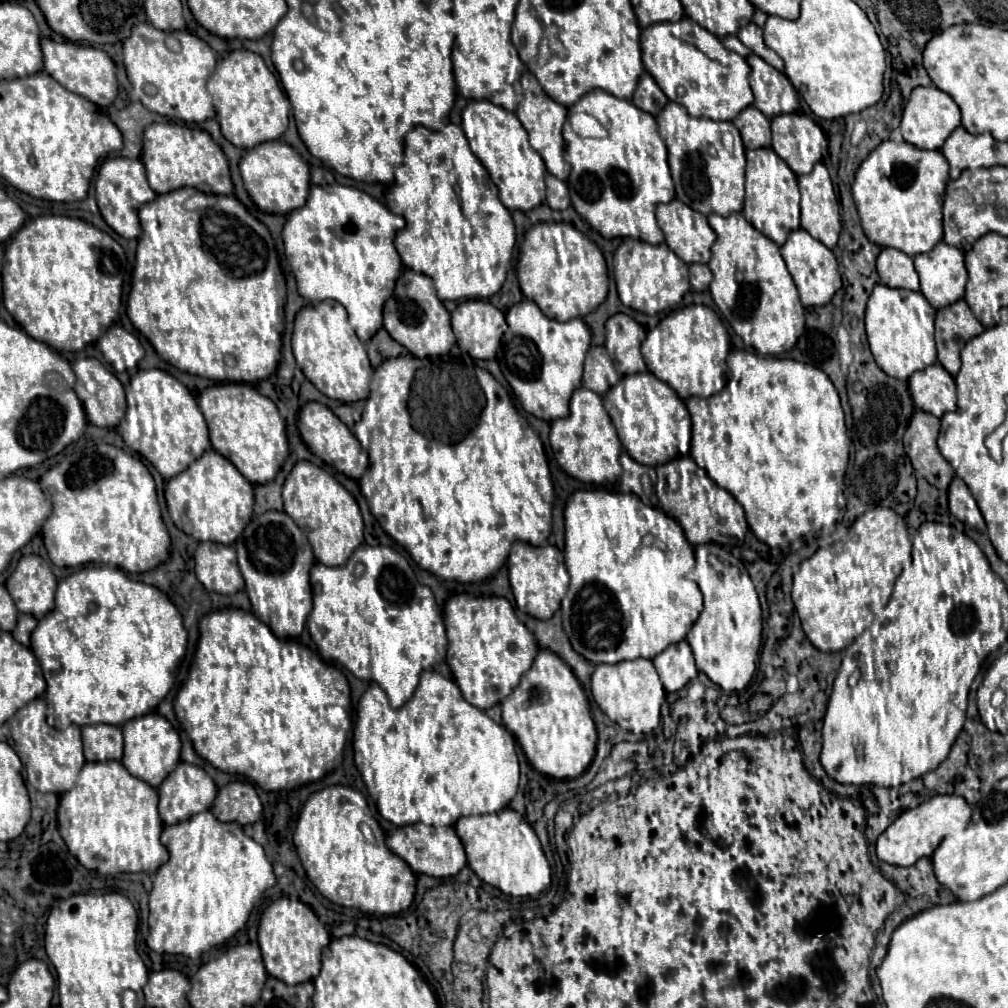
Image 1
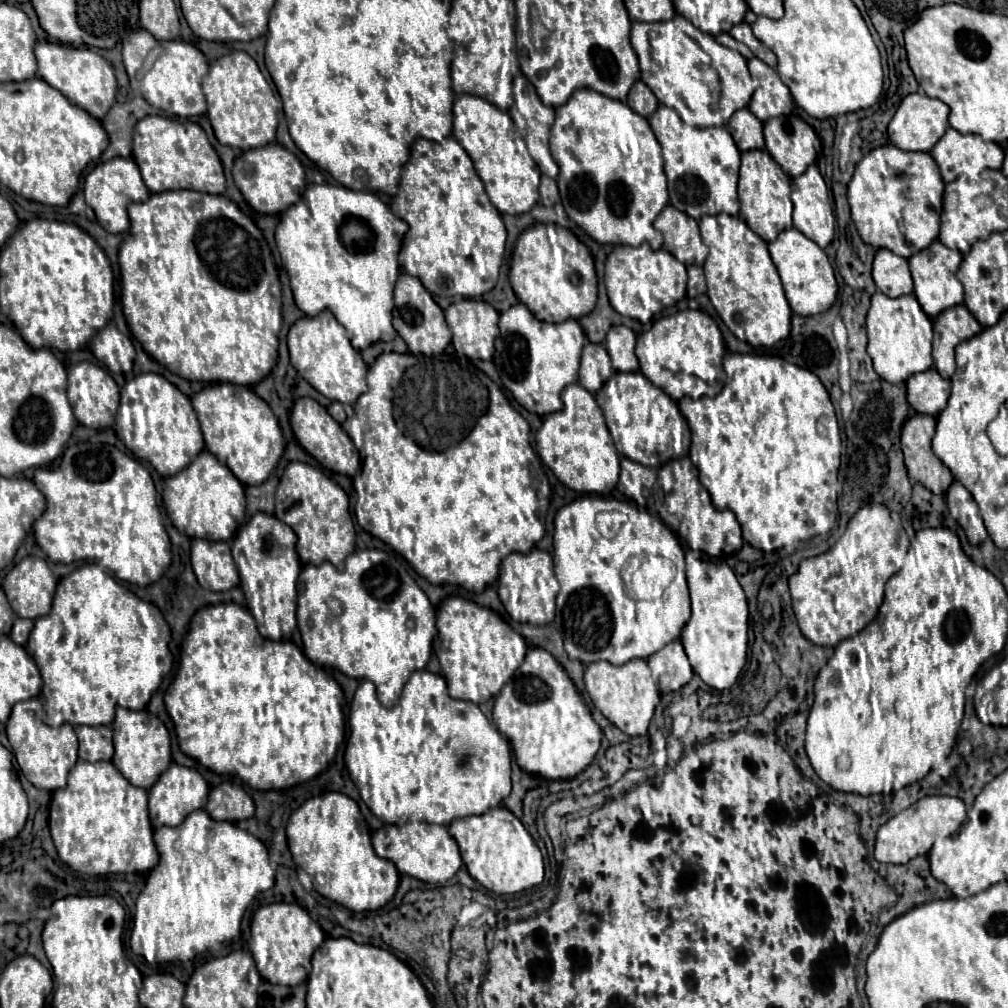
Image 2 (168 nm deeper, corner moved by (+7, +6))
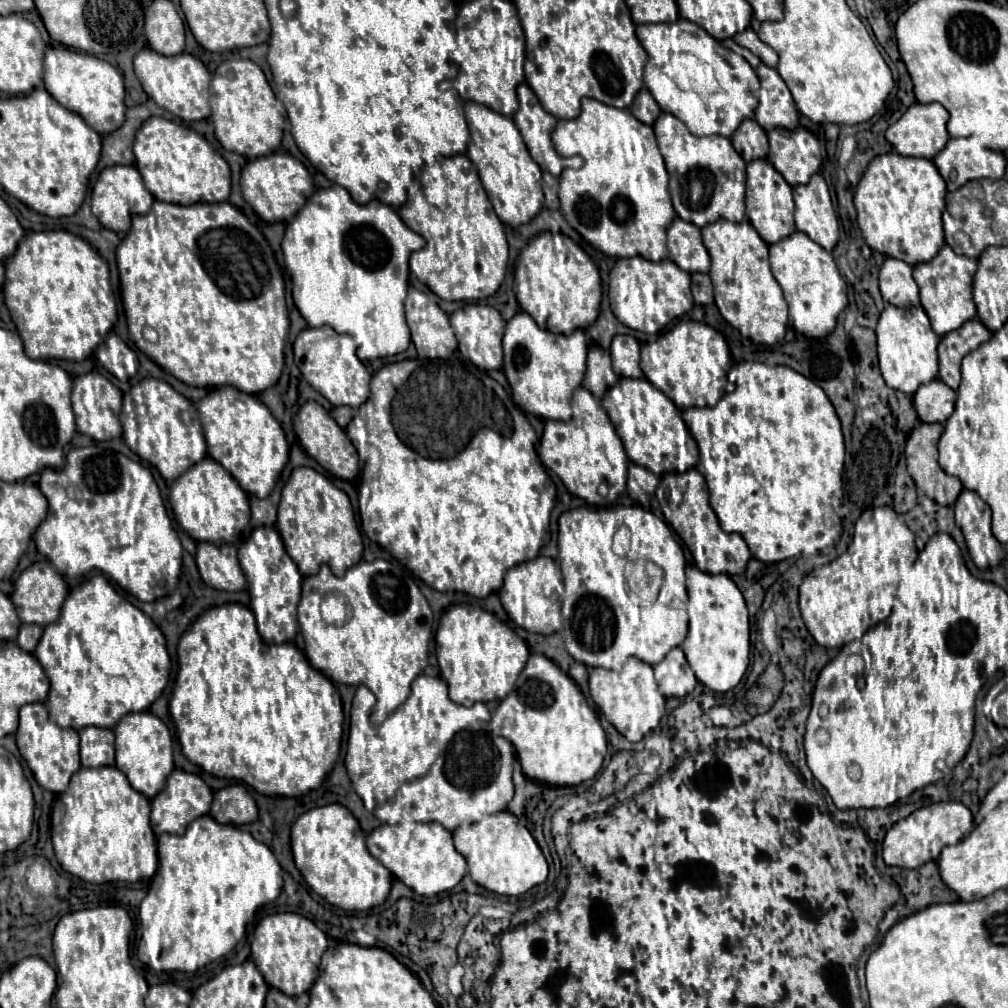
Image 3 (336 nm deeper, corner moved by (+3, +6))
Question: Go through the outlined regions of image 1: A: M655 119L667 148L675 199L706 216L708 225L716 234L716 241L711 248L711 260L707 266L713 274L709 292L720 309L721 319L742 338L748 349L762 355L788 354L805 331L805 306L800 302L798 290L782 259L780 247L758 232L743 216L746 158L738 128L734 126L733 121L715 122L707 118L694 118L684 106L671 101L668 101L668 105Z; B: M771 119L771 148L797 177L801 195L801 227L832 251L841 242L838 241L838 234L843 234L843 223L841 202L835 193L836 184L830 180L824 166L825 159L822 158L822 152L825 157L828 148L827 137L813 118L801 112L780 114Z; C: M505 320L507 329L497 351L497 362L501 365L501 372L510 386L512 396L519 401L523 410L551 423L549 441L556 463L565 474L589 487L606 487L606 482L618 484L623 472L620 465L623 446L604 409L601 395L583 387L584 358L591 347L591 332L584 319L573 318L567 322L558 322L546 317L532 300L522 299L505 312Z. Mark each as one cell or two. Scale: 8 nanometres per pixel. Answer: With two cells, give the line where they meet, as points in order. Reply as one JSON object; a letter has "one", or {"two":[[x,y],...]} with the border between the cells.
{"A":{"two":[[741,212],[733,211],[727,215],[712,212],[707,217]]},"B":{"two":[[823,162],[818,162],[809,172],[797,177]]},"C":{"two":[[582,387],[578,387],[570,396],[568,404],[569,414],[555,419],[551,423]]}}

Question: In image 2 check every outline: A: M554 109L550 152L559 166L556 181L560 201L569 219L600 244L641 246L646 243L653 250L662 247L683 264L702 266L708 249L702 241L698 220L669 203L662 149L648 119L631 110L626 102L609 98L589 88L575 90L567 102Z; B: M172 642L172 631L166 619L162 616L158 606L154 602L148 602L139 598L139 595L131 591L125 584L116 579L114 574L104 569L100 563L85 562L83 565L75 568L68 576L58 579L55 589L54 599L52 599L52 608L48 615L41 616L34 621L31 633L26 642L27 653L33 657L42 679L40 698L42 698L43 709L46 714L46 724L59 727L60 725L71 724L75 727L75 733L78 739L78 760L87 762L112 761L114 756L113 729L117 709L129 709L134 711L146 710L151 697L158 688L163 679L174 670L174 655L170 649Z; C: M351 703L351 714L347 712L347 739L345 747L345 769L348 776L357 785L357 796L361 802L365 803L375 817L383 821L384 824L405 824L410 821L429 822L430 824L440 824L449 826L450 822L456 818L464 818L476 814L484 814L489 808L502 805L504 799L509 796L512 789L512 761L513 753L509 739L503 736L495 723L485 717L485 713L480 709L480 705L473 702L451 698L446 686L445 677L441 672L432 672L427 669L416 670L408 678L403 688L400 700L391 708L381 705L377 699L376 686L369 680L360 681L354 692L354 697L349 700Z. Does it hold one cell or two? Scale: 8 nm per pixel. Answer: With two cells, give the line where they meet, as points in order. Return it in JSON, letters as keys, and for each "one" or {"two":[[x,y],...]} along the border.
{"A":{"two":[[668,202],[652,222],[652,225],[662,235],[662,247]]},"B":{"two":[[111,725],[77,725],[75,727]]},"C":"one"}

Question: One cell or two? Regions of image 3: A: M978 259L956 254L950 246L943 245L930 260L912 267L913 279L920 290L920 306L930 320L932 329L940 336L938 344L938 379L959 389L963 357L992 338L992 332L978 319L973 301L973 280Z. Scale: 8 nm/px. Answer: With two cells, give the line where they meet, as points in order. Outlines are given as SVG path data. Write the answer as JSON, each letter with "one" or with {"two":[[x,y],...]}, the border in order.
{"A":{"two":[[977,317],[975,316],[965,321],[940,337]]}}

